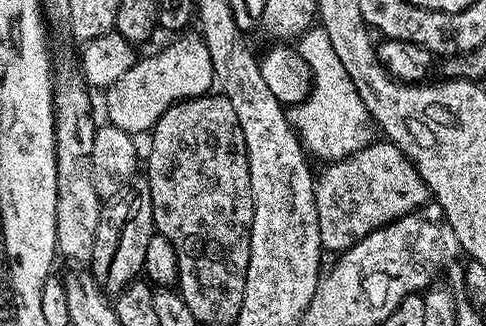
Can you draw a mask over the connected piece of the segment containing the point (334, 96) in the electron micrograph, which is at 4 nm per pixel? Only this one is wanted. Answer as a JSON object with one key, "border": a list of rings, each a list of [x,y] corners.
{"border":[[[333,42],[327,44],[327,56],[306,58],[305,62],[311,70],[311,92],[306,100],[292,105],[286,111],[287,120],[298,133],[304,149],[312,157],[317,156],[323,162],[330,162],[343,160],[357,150],[366,148],[373,140],[370,116],[349,73],[334,53]]]}

